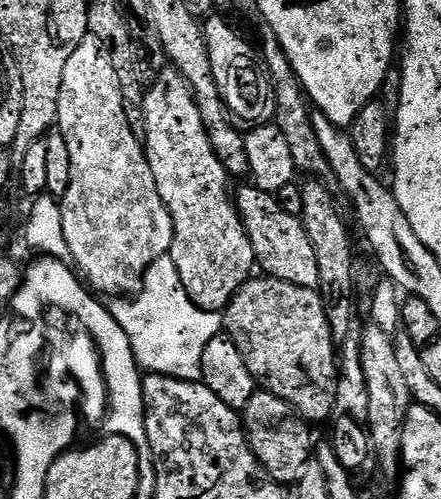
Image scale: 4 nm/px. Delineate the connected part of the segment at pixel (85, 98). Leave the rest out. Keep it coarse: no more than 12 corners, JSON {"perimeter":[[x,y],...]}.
{"perimeter":[[87,36],[58,103],[68,254],[135,295],[172,212],[127,118],[111,48]]}

